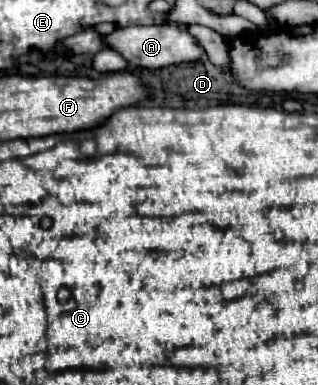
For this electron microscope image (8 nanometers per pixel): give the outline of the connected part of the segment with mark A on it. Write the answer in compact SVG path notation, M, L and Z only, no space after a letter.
M153 24L153 26L129 26L129 28L115 28L111 34L101 36L105 48L119 52L131 66L139 68L163 68L177 62L193 62L201 56L201 48L197 40L187 32L179 30L173 24Z

